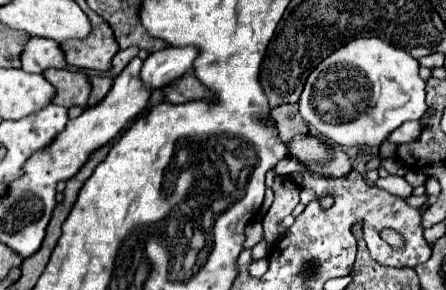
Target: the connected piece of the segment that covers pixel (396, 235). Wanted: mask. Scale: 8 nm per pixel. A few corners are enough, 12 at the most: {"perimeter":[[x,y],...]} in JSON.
{"perimeter":[[393,229],[381,231],[381,237],[393,247],[401,249],[405,237]]}

